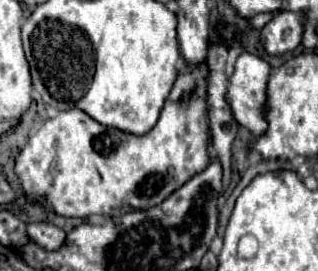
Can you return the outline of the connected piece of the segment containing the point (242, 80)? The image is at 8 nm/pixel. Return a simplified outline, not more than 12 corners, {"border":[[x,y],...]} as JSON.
{"border":[[252,53],[236,59],[228,105],[236,121],[262,135],[270,65]]}

